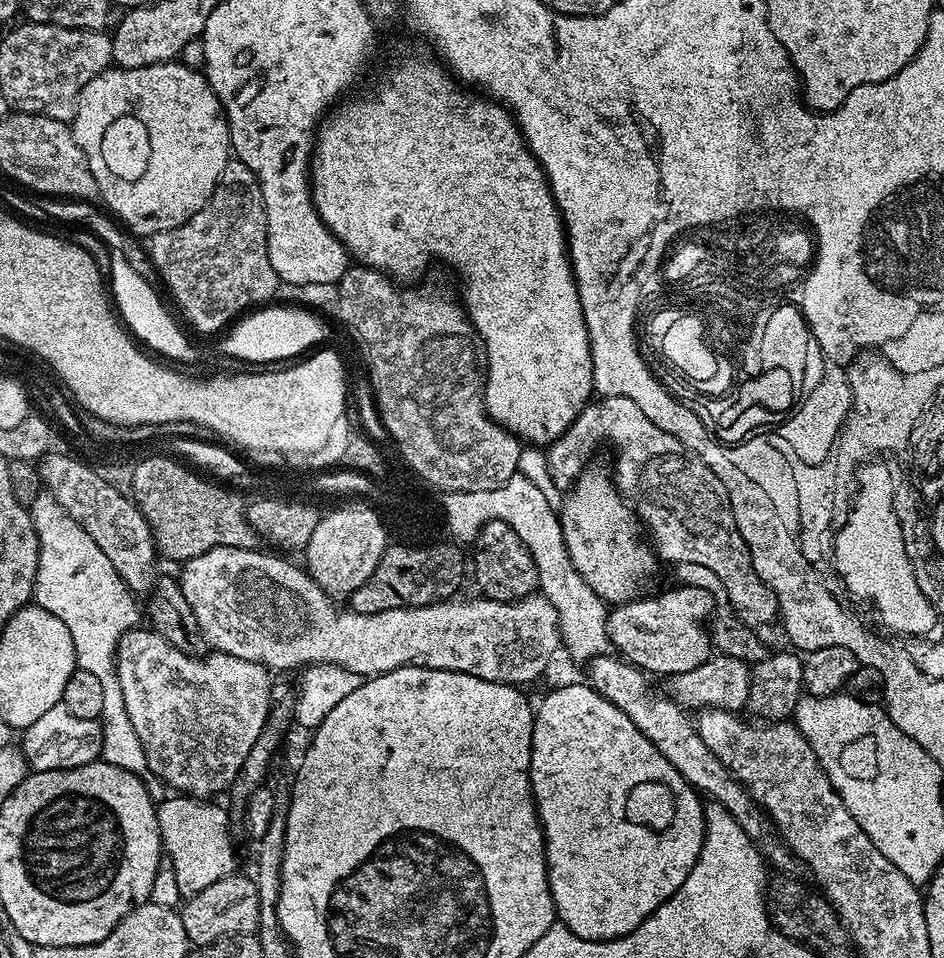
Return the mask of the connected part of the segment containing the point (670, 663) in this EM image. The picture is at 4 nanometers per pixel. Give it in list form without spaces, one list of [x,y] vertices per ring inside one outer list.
[[[696,585],[673,587],[646,600],[637,598],[615,605],[607,613],[611,647],[627,662],[652,676],[686,673],[712,656],[710,635],[705,626],[714,612],[716,599]]]

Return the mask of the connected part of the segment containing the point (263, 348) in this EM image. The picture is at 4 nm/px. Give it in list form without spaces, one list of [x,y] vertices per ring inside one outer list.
[[[270,304],[247,313],[231,325],[221,337],[220,350],[230,358],[252,362],[254,366],[262,366],[260,364],[264,362],[286,362],[323,345],[320,343],[332,334],[332,328],[325,320],[323,315],[305,307]]]

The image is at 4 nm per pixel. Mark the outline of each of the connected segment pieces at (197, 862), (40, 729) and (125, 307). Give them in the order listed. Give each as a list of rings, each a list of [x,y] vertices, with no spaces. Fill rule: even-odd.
[[[172,794],[159,801],[156,813],[162,852],[174,870],[174,878],[178,878],[181,897],[198,894],[198,890],[214,886],[218,878],[231,876],[237,871],[236,860],[232,857],[232,844],[228,841],[228,816],[216,802]]]
[[[63,703],[55,704],[53,708],[46,710],[46,714],[38,718],[38,722],[23,729],[22,736],[22,751],[32,772],[77,768],[101,759],[102,730],[99,720],[74,718],[74,714],[70,714],[70,710],[66,710]]]
[[[118,250],[108,252],[110,259],[110,274],[108,273],[108,284],[113,305],[121,318],[121,321],[128,328],[129,333],[149,351],[159,354],[167,361],[188,366],[184,364],[196,364],[200,360],[200,350],[186,336],[185,332],[176,324],[173,316],[160,300],[156,287],[140,274],[131,269],[130,262],[126,261],[123,253]]]

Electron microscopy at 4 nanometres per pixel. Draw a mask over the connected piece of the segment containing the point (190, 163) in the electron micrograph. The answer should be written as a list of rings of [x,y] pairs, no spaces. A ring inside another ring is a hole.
[[[179,62],[151,64],[137,68],[109,66],[105,72],[90,78],[90,82],[86,82],[86,86],[82,86],[76,103],[76,116],[70,121],[70,127],[86,162],[90,166],[90,174],[94,174],[94,182],[100,191],[99,199],[108,203],[106,205],[107,211],[131,235],[137,238],[147,238],[162,230],[174,230],[174,226],[182,226],[182,222],[186,222],[194,214],[198,214],[198,210],[202,210],[202,206],[206,206],[210,194],[214,194],[218,174],[222,174],[222,170],[230,158],[232,139],[228,133],[228,119],[224,116],[224,107],[220,104],[220,99],[214,94],[208,77],[204,75],[203,71],[187,68],[185,64]]]

